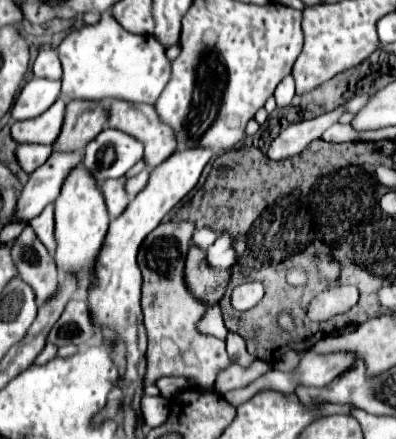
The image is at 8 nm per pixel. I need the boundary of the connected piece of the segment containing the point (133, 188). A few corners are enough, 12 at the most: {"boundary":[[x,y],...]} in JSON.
{"boundary":[[142,170],[126,184],[130,200],[146,186],[148,172]]}

